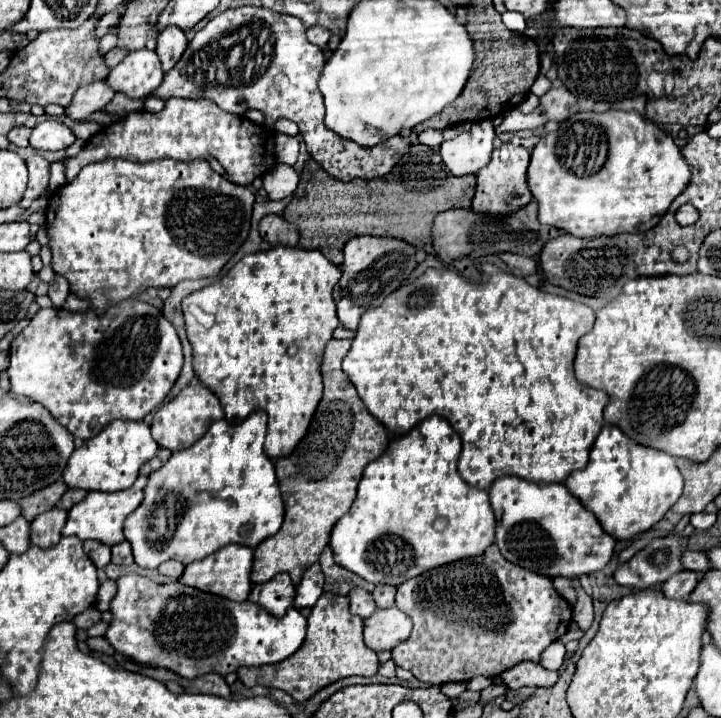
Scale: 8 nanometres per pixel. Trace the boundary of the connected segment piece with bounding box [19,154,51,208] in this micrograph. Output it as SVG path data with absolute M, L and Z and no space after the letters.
M31 154L26 160L28 169L28 184L23 198L21 198L21 206L23 208L29 208L31 202L35 198L39 198L45 190L47 190L47 184L49 184L49 162L39 156L39 154Z

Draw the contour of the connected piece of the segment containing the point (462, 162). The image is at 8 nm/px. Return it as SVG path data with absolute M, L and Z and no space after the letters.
M481 120L471 130L441 144L441 158L455 176L477 174L489 164L495 140L495 126L491 120Z

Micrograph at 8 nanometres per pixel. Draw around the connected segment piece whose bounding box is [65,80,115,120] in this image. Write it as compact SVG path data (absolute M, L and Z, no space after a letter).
M103 80L91 82L87 86L81 86L75 92L73 102L65 110L65 114L71 120L85 120L91 112L103 110L113 100L113 96L115 96L115 90L111 86L107 86L107 82L103 82Z

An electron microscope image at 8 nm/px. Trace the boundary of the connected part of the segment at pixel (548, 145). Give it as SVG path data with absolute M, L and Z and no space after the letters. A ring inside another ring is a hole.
M607 110L603 114L577 112L561 122L557 130L539 140L533 148L527 172L529 190L539 202L541 224L561 228L579 238L651 230L665 216L671 202L689 186L689 182L691 168L681 148L665 130L635 110ZM573 174L593 174L593 178L573 178Z

